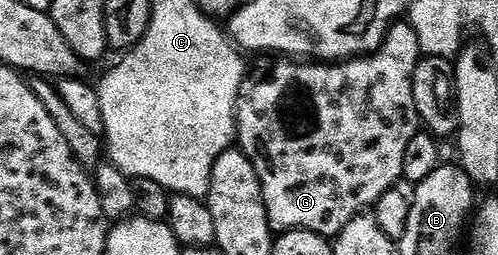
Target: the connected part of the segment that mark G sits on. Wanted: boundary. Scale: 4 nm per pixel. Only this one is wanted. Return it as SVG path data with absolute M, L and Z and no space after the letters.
M398 20L374 54L336 64L281 60L266 86L261 82L242 86L237 97L236 141L259 176L273 231L306 230L336 239L351 220L366 213L383 192L402 181L407 146L419 131L413 77L422 57L415 28Z

